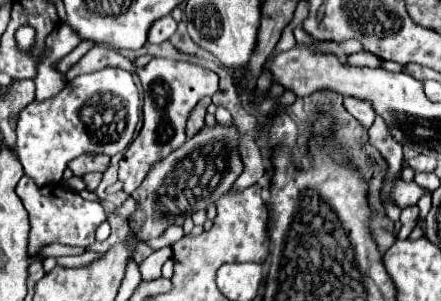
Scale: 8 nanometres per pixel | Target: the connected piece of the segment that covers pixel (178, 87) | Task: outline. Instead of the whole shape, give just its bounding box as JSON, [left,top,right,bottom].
[120,57,218,191]

